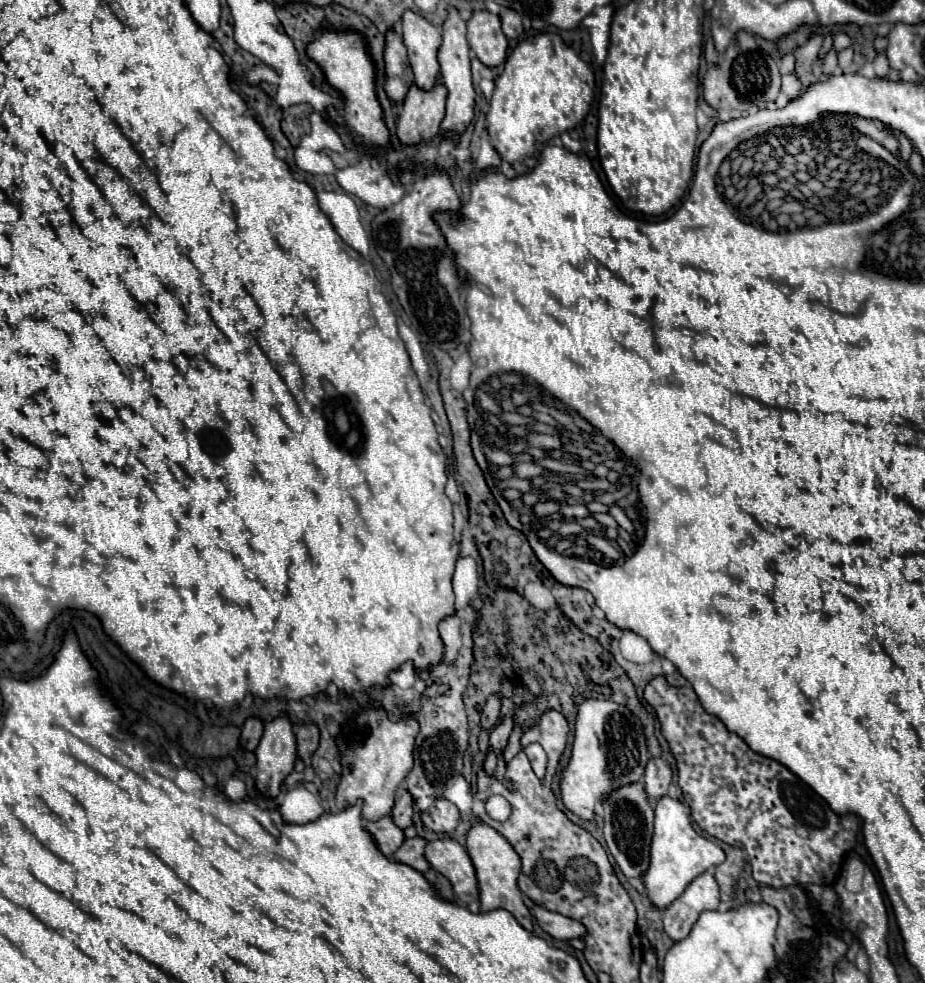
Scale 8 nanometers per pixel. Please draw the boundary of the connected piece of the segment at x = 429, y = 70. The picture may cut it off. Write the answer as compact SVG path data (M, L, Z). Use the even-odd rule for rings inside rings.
M407 10L401 22L403 40L409 50L409 64L415 74L415 84L421 88L431 88L435 76L439 74L437 48L441 44L441 30L413 10Z

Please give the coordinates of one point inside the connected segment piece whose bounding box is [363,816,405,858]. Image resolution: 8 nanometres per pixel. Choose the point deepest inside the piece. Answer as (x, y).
(387, 836)

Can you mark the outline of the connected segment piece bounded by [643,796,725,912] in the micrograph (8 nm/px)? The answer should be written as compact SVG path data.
M661 798L655 806L655 830L651 840L651 862L643 874L643 884L651 904L657 910L665 910L671 902L675 902L685 888L709 868L715 868L725 860L725 852L715 842L697 834L691 826L689 810L683 802L673 798Z

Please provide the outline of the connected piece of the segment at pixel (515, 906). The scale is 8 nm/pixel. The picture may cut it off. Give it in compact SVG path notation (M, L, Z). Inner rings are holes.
M475 824L467 834L467 854L475 866L477 882L479 882L479 908L481 912L489 912L495 908L503 908L515 916L515 920L529 932L533 932L533 918L529 908L523 904L521 892L517 888L517 876L521 868L521 860L515 854L515 850L509 846L509 842L495 832L493 828L485 824Z

